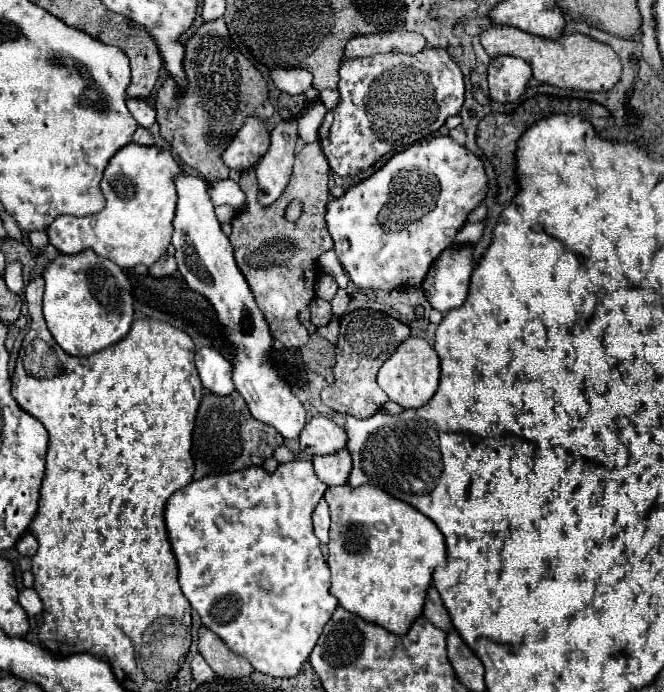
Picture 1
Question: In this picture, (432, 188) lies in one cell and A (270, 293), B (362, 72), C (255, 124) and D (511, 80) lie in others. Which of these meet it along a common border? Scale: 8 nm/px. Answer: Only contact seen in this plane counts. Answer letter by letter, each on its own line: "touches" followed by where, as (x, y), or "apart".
A: touches (327, 227)
B: touches (411, 145)
C: apart
D: apart

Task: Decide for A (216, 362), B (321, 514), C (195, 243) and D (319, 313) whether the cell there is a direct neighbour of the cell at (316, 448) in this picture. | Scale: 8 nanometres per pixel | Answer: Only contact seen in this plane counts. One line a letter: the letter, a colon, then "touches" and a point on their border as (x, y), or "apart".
A: apart
B: apart
C: touches (303, 428)
D: apart

